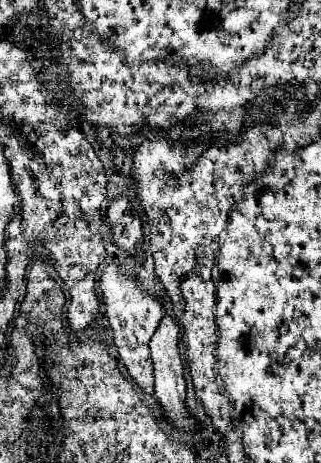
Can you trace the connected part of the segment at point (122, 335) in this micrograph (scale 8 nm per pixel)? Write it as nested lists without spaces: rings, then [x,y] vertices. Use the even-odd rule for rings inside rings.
[[[117,264],[105,266],[103,276],[101,276],[101,290],[103,290],[103,302],[107,306],[109,322],[113,326],[113,336],[115,336],[115,346],[119,350],[119,356],[123,364],[127,366],[131,378],[141,386],[141,364],[143,362],[151,364],[149,342],[163,318],[161,304],[147,292],[141,292],[139,282],[135,278],[123,276]]]

